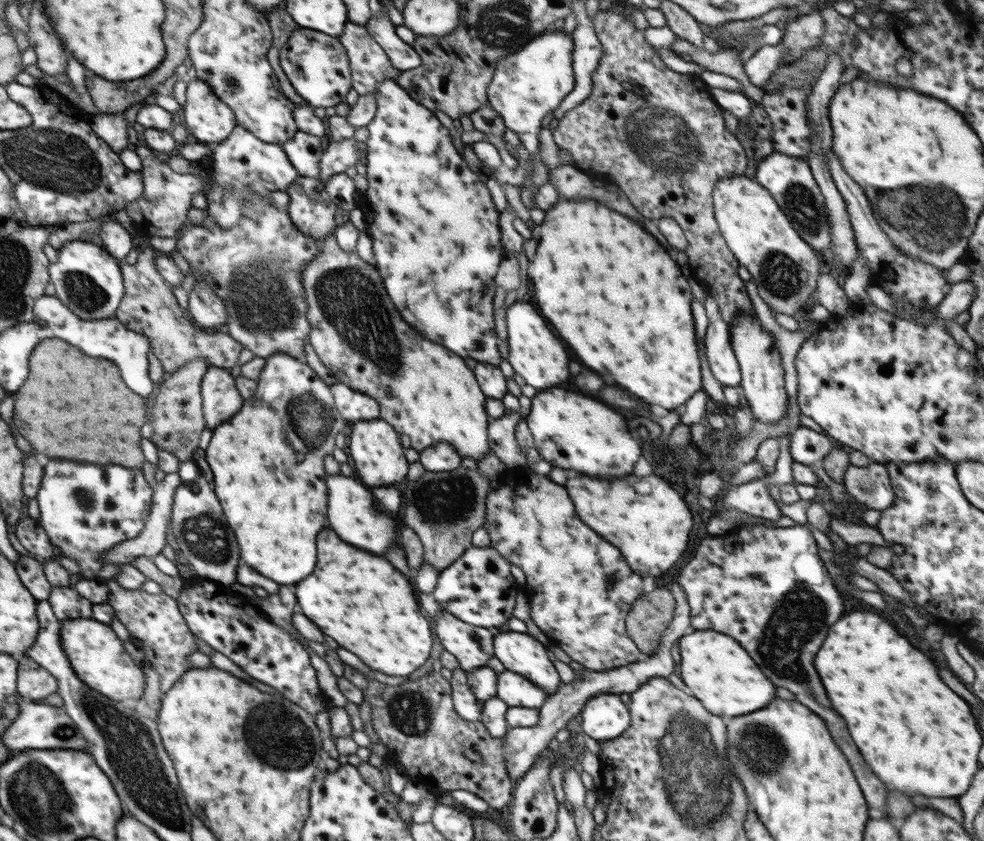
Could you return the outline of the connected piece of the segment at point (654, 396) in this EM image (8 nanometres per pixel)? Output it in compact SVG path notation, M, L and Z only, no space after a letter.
M560 198L546 211L540 228L540 242L530 264L530 278L536 302L558 336L572 348L582 364L610 378L642 398L654 409L667 413L684 404L702 389L702 372L697 351L694 317L690 310L692 291L678 264L664 246L628 216L587 198Z

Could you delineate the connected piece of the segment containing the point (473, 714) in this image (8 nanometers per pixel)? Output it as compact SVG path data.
M455 668L450 684L456 714L466 721L479 721L485 702L476 698L468 687L467 672L463 668Z

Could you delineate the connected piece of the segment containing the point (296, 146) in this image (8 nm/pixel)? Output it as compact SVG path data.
M299 130L281 147L300 176L319 178L319 164L326 147L325 138Z

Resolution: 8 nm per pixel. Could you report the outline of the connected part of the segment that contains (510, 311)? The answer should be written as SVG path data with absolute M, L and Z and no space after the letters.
M515 302L507 307L507 328L509 344L508 360L516 370L516 377L520 376L526 384L530 384L539 391L554 387L554 384L560 384L570 378L570 356L566 352L566 346L554 336L550 330L548 322L538 314L538 310L532 304L526 302Z

